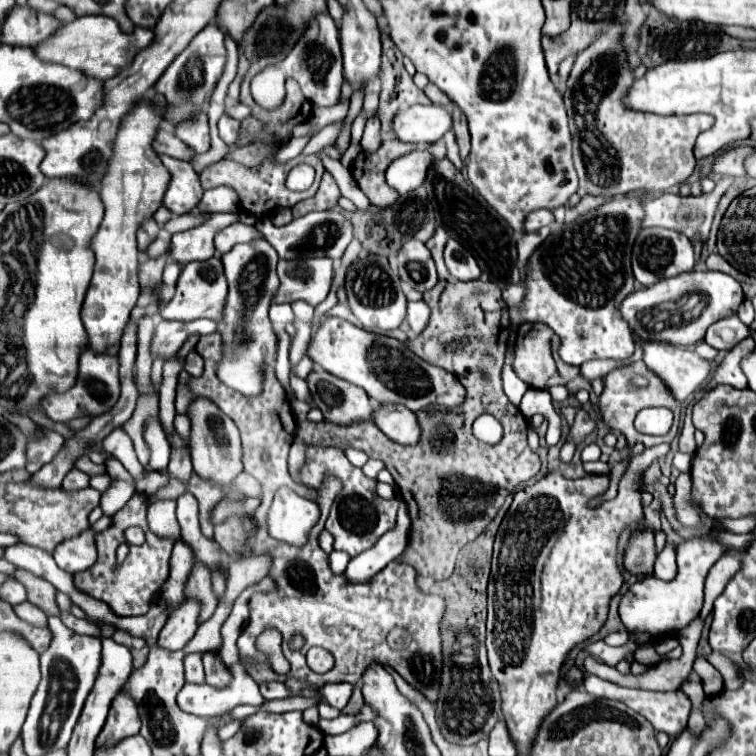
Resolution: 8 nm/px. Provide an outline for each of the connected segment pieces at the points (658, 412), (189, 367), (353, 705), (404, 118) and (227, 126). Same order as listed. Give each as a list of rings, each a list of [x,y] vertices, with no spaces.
[[[645,408],[634,421],[635,428],[644,434],[667,434],[671,428],[673,414],[667,408]]]
[[[193,350],[193,352],[189,352],[189,356],[185,358],[185,366],[183,366],[191,376],[195,376],[195,378],[199,378],[201,374],[203,374],[203,360],[201,360],[201,356]]]
[[[361,688],[353,690],[353,696],[349,700],[349,704],[341,710],[341,714],[359,714],[363,708],[363,698],[361,698]]]
[[[437,104],[411,106],[399,110],[393,120],[395,136],[401,142],[433,144],[441,140],[453,126],[453,114]]]
[[[223,114],[223,116],[219,118],[219,124],[217,124],[217,126],[219,126],[219,136],[221,136],[221,140],[223,140],[225,144],[233,144],[235,138],[237,138],[239,120]]]

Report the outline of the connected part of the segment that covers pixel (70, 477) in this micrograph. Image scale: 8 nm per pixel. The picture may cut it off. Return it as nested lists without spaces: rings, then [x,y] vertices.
[[[77,468],[69,470],[65,480],[63,480],[63,490],[65,492],[75,492],[75,490],[81,490],[81,488],[87,488],[89,486],[89,476],[79,472]]]

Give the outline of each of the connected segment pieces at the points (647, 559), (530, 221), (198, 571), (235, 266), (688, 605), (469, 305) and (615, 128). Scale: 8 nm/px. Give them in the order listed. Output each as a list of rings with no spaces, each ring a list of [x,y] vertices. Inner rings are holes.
[[[643,528],[637,530],[627,546],[625,552],[625,568],[633,574],[651,574],[655,562],[655,540],[653,532]]]
[[[533,210],[531,214],[527,214],[523,230],[537,232],[541,226],[549,226],[549,224],[553,224],[553,214],[549,210]]]
[[[197,560],[193,564],[191,576],[187,580],[185,594],[189,598],[195,598],[199,602],[199,606],[201,606],[201,610],[199,610],[199,624],[209,620],[211,614],[215,612],[217,598],[215,598],[215,594],[211,590],[211,572],[205,566],[201,566]]]
[[[255,238],[245,244],[235,244],[227,254],[221,256],[221,260],[229,282],[229,296],[223,324],[219,324],[225,356],[217,368],[217,374],[221,382],[235,388],[237,392],[245,396],[255,396],[261,392],[261,366],[273,364],[277,352],[277,336],[273,332],[267,310],[279,286],[279,278],[275,274],[279,258],[267,240]]]
[[[699,536],[685,540],[676,549],[676,562],[678,566],[677,576],[671,582],[657,580],[653,576],[647,576],[635,584],[629,586],[629,590],[623,594],[619,604],[619,616],[621,622],[629,632],[647,632],[655,640],[671,638],[679,634],[685,626],[689,626],[703,608],[703,586],[705,578],[709,574],[709,568],[725,554],[727,550],[711,540],[703,540]]]
[[[481,278],[469,282],[449,280],[437,302],[429,302],[429,308],[431,318],[423,334],[419,334],[419,338],[407,340],[405,344],[425,362],[441,366],[459,378],[459,382],[467,388],[467,402],[461,412],[417,412],[419,424],[423,428],[423,440],[417,448],[395,444],[375,424],[367,422],[345,428],[325,420],[305,420],[297,424],[297,436],[315,446],[363,450],[369,458],[383,460],[385,466],[389,456],[391,466],[399,472],[399,476],[393,478],[411,518],[411,540],[397,560],[413,566],[421,576],[445,580],[453,574],[459,550],[483,534],[487,524],[495,518],[505,498],[515,490],[517,484],[537,476],[541,460],[527,446],[525,416],[509,402],[501,384],[505,340],[509,336],[509,314],[499,286]],[[457,338],[469,338],[469,344],[459,354],[447,354],[443,342]],[[481,414],[493,414],[503,424],[503,440],[497,446],[483,444],[471,434],[471,424]]]
[[[615,24],[603,32],[589,48],[585,48],[575,58],[575,66],[567,80],[567,90],[563,94],[569,128],[573,136],[573,160],[579,176],[579,192],[591,196],[611,198],[617,194],[627,194],[633,190],[667,190],[675,184],[685,182],[693,172],[693,146],[695,138],[715,124],[709,114],[689,114],[689,116],[657,116],[647,112],[627,110],[623,106],[625,92],[633,86],[635,76],[627,60],[623,46],[625,24]]]

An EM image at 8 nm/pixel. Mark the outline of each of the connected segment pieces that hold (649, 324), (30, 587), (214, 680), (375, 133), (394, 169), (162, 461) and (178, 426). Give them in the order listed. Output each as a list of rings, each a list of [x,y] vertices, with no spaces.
[[[691,270],[633,292],[623,300],[621,314],[629,322],[631,330],[645,342],[659,340],[673,346],[689,346],[703,340],[705,330],[713,322],[735,314],[743,300],[743,288],[733,276],[713,270]]]
[[[17,570],[15,572],[15,578],[27,588],[27,600],[31,600],[37,608],[41,608],[43,612],[47,614],[59,614],[59,608],[55,604],[55,586],[49,584],[47,580],[31,574],[31,572],[25,572],[25,570]]]
[[[205,652],[203,654],[203,664],[205,664],[205,680],[207,680],[207,684],[223,688],[231,680],[229,670],[225,668],[225,664],[221,662],[221,658],[215,652]]]
[[[375,118],[367,120],[367,126],[365,126],[365,132],[363,132],[363,140],[361,140],[363,152],[379,150],[379,146],[381,146],[381,132],[379,132],[379,128],[381,128],[379,120],[375,120]]]
[[[413,150],[405,156],[399,156],[385,172],[387,184],[399,194],[407,194],[423,184],[433,156],[427,150]]]
[[[149,416],[147,418],[147,424],[145,424],[145,434],[143,434],[149,450],[151,450],[151,460],[149,460],[149,466],[153,470],[161,470],[169,464],[169,454],[171,454],[171,448],[169,448],[169,442],[165,438],[165,432],[161,428],[161,418],[159,416]]]
[[[175,416],[175,432],[187,440],[189,438],[189,432],[191,432],[191,422],[187,416]]]

